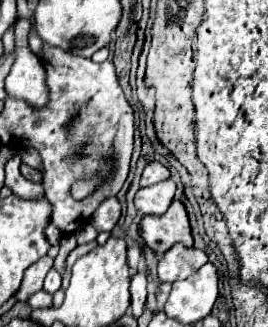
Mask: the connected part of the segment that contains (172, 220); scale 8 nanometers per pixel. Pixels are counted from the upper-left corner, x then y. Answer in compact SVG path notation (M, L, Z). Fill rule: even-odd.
M173 201L163 215L145 215L141 219L141 237L157 255L163 255L175 243L185 243L191 247L193 235L183 203Z

